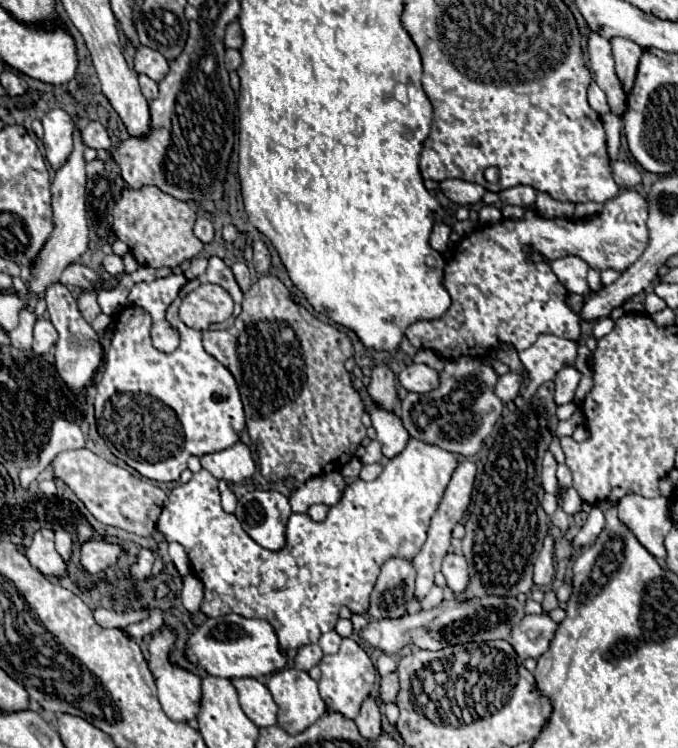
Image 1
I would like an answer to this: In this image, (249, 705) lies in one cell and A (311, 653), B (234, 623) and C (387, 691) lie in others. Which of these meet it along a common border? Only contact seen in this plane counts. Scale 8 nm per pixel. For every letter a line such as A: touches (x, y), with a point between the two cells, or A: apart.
A: apart
B: touches (247, 676)
C: apart

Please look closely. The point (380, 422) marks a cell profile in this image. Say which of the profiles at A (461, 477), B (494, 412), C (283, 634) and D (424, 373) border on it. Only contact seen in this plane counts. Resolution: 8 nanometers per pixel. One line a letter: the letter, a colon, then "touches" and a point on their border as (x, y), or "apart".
A: apart
B: touches (403, 425)
C: touches (401, 450)
D: apart

